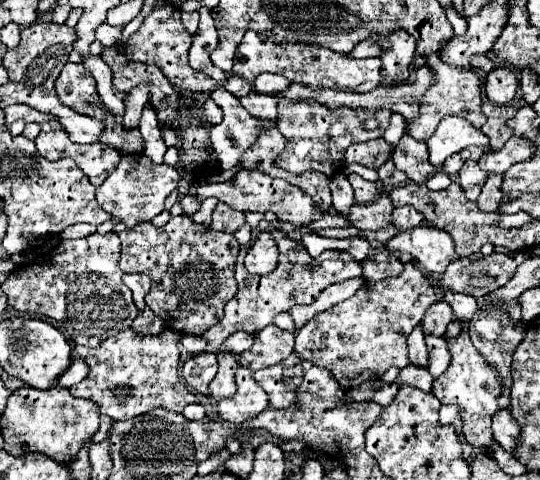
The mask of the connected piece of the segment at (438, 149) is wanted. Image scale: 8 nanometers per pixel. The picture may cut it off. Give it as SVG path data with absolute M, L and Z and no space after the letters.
M447 116L439 122L433 136L427 140L429 162L439 170L443 162L467 146L489 146L485 134L459 116Z

